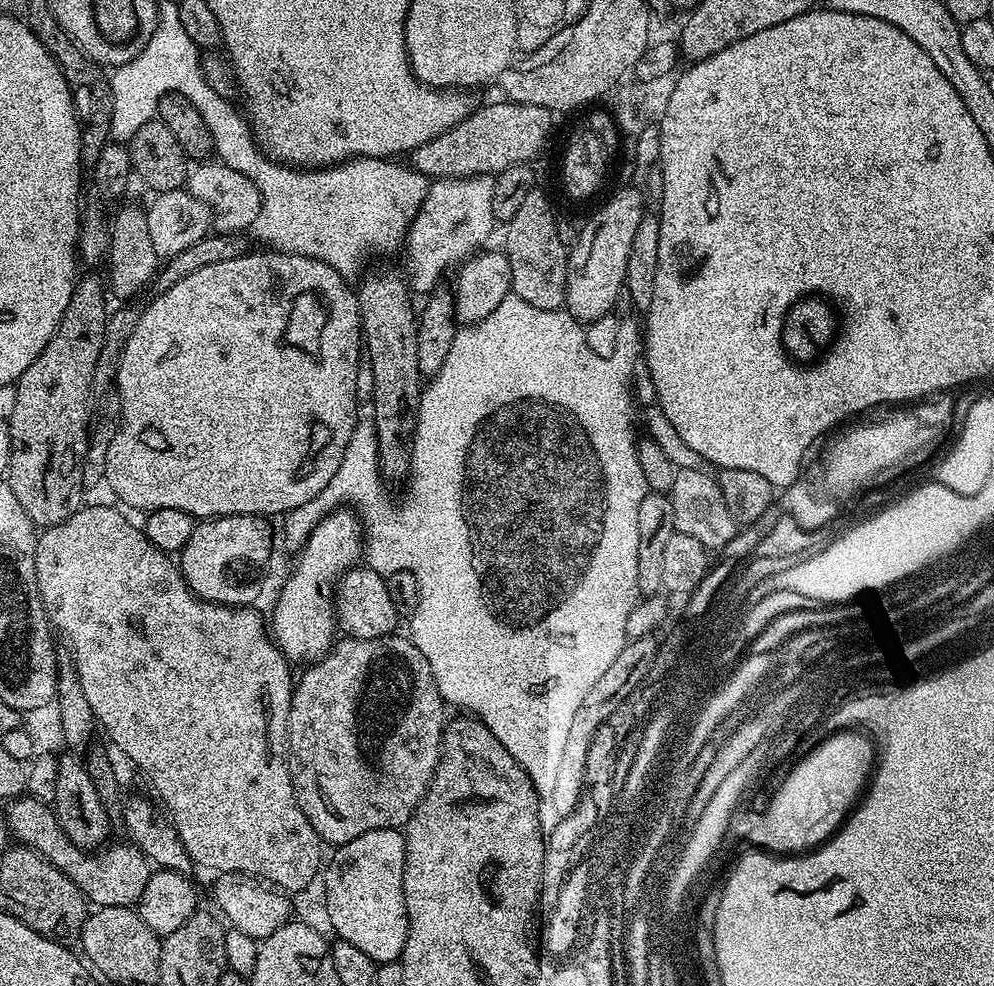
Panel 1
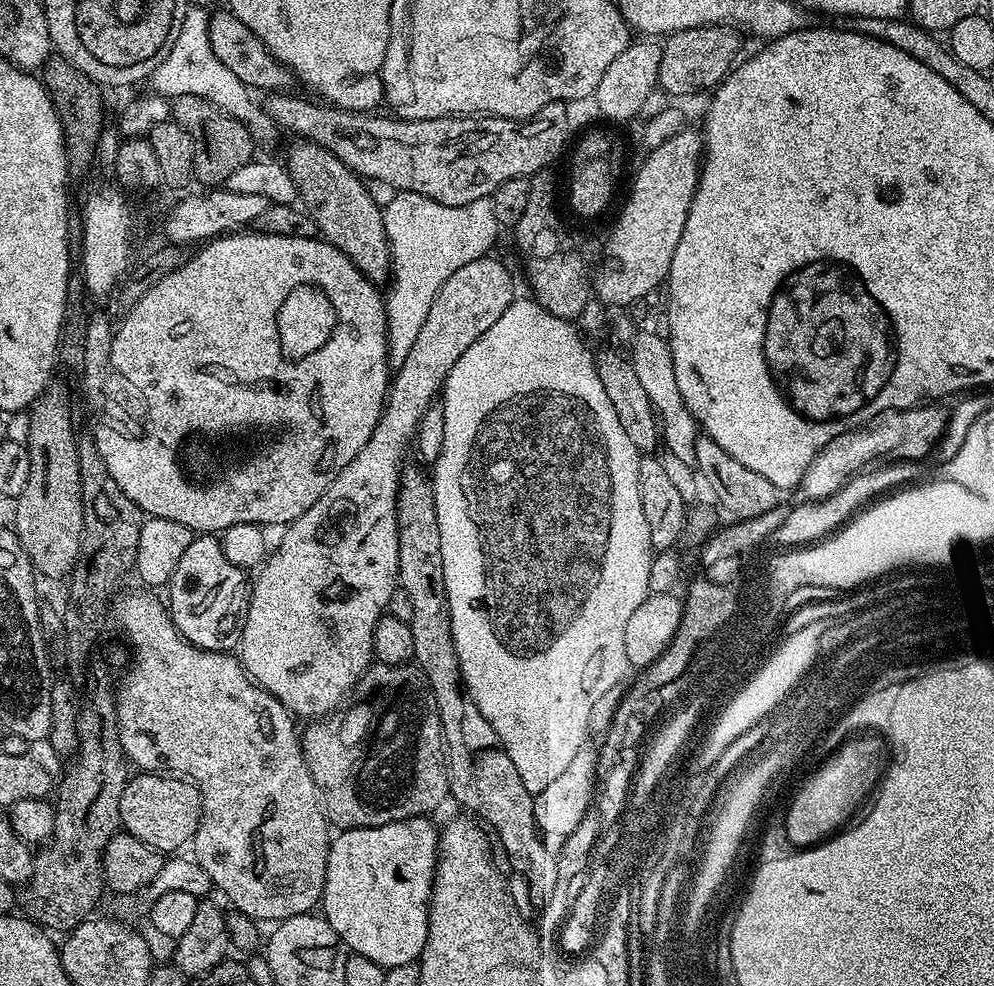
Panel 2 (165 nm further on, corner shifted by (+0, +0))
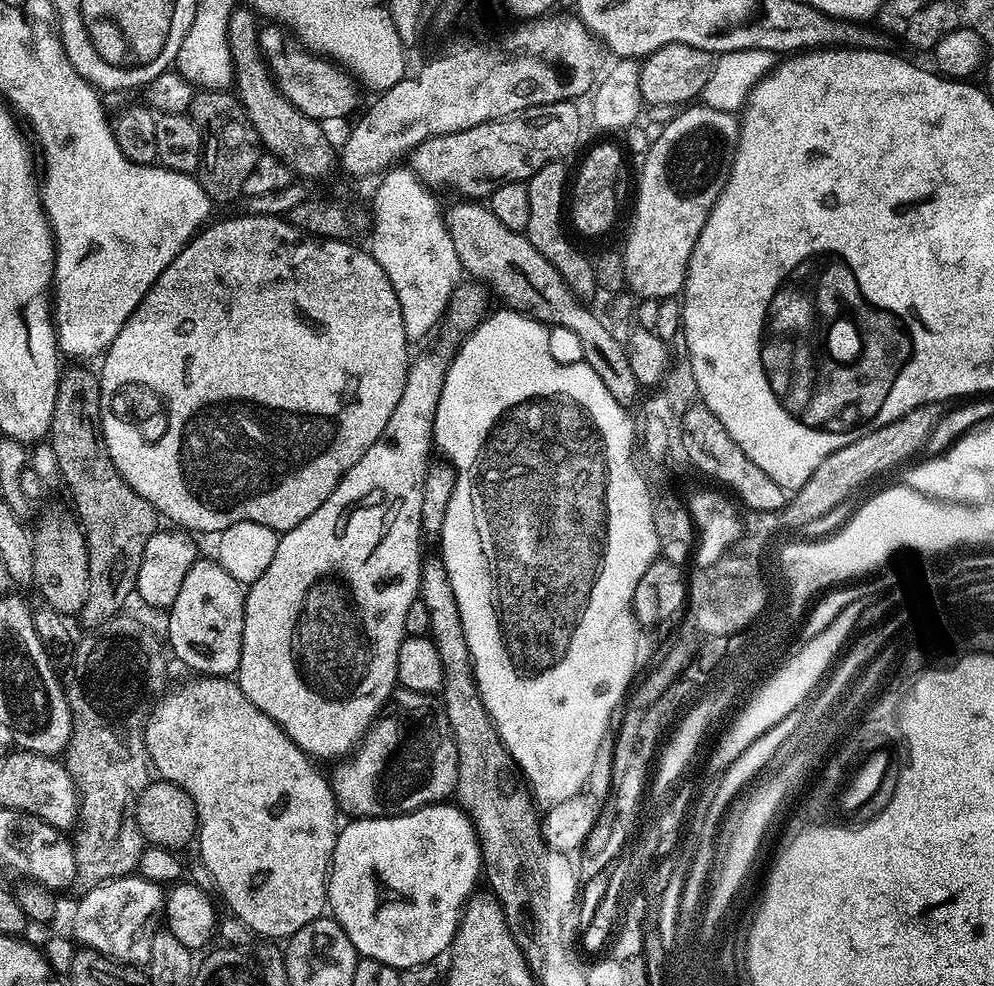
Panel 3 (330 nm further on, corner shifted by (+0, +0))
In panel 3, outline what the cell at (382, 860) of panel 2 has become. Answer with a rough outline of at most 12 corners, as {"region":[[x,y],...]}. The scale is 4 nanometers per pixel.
{"region":[[452,802],[352,818],[331,919],[394,969],[440,958],[482,880]]}

